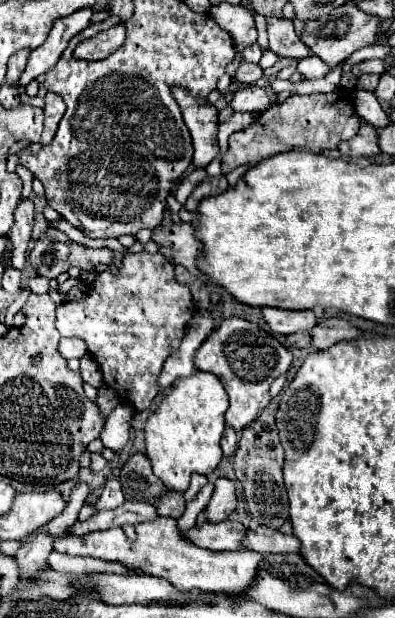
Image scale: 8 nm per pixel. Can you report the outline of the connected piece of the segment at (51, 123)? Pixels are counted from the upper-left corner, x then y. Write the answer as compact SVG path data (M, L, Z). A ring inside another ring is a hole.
M47 93L45 95L45 105L43 105L43 111L45 111L45 127L43 127L43 135L41 135L41 143L47 145L53 141L55 133L57 133L57 125L65 113L65 103L61 99L61 95L57 93Z

